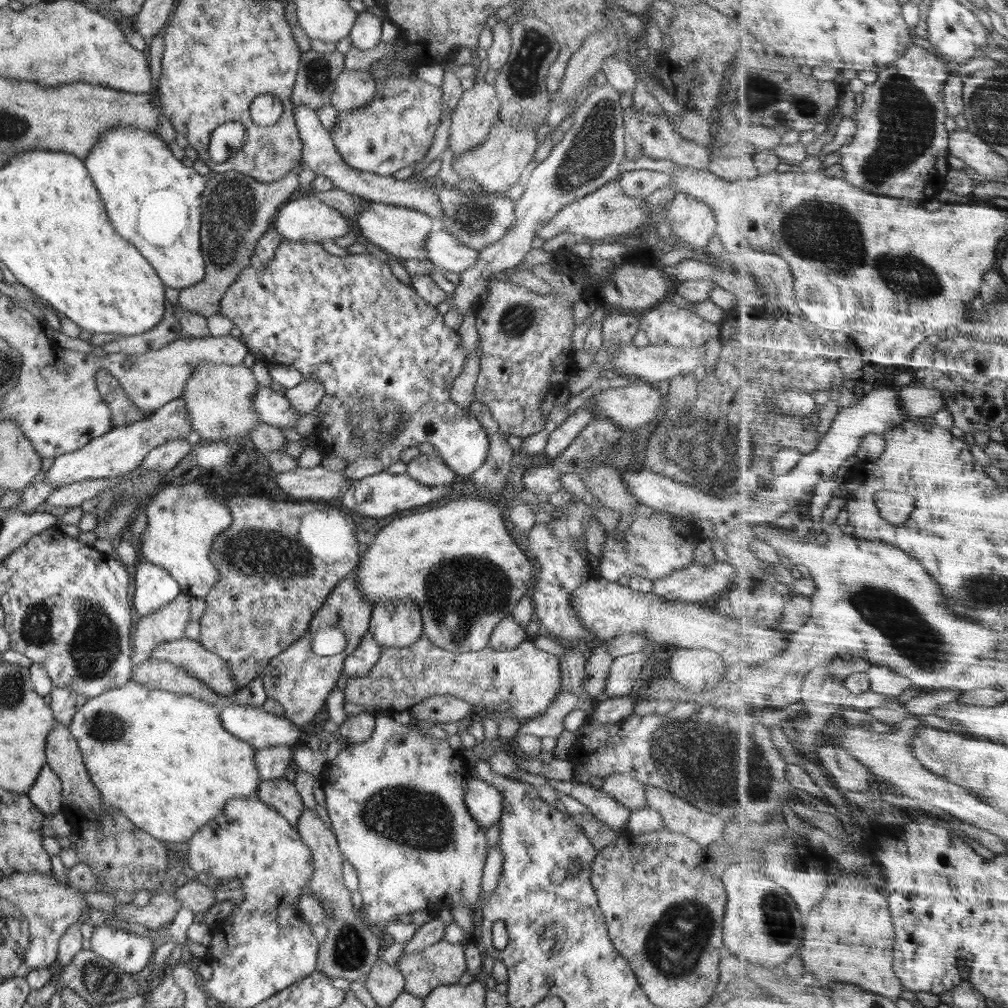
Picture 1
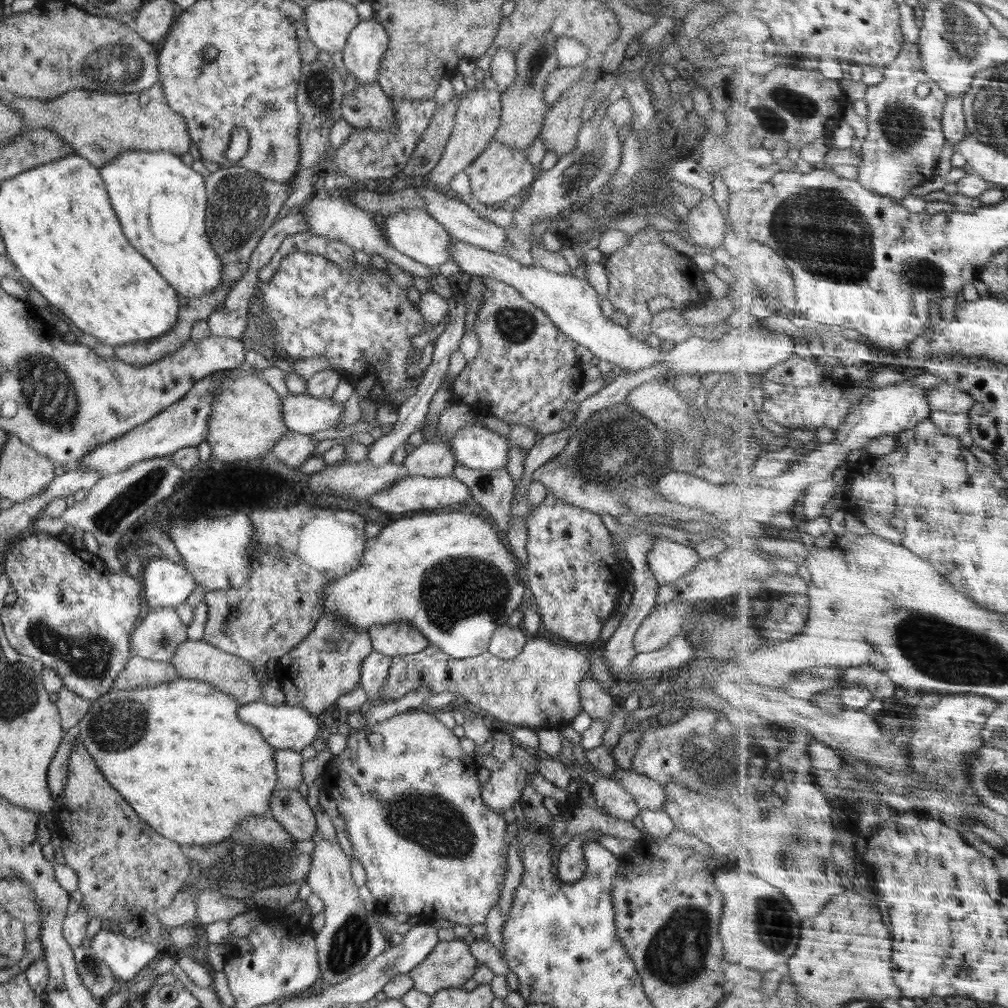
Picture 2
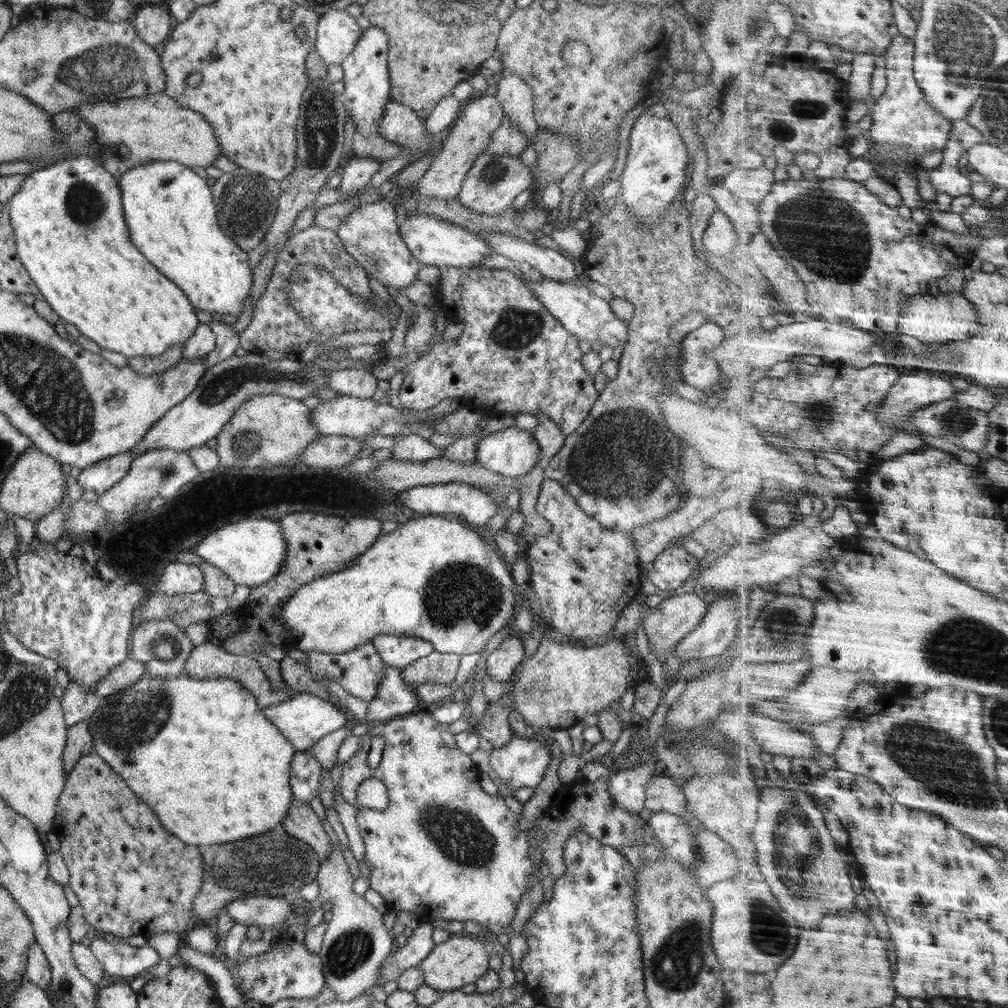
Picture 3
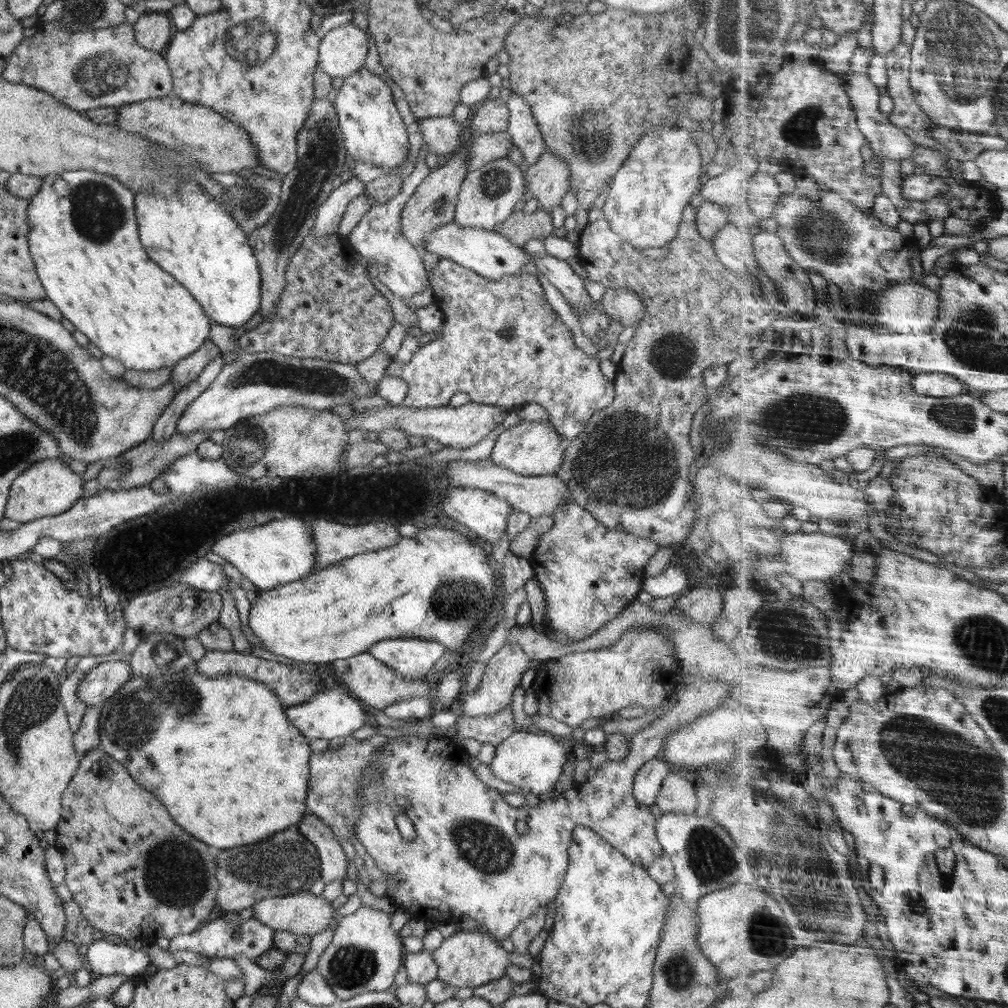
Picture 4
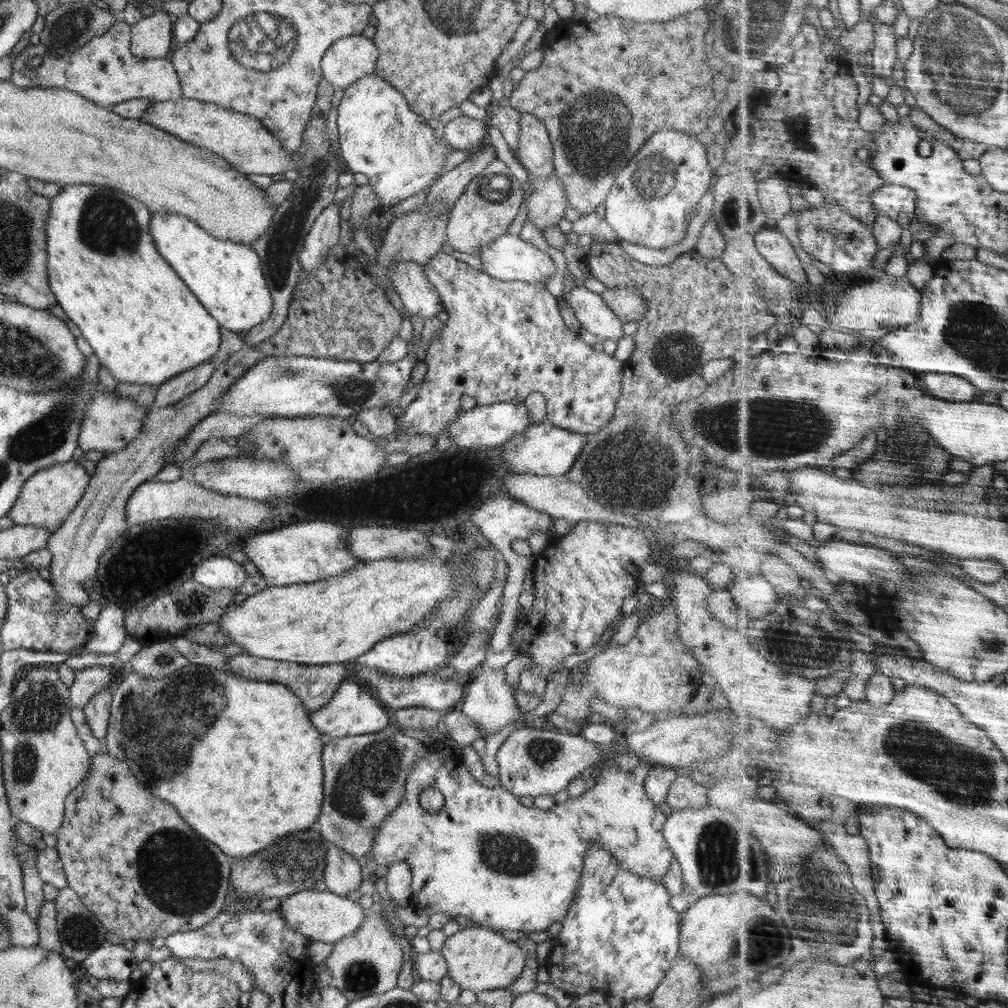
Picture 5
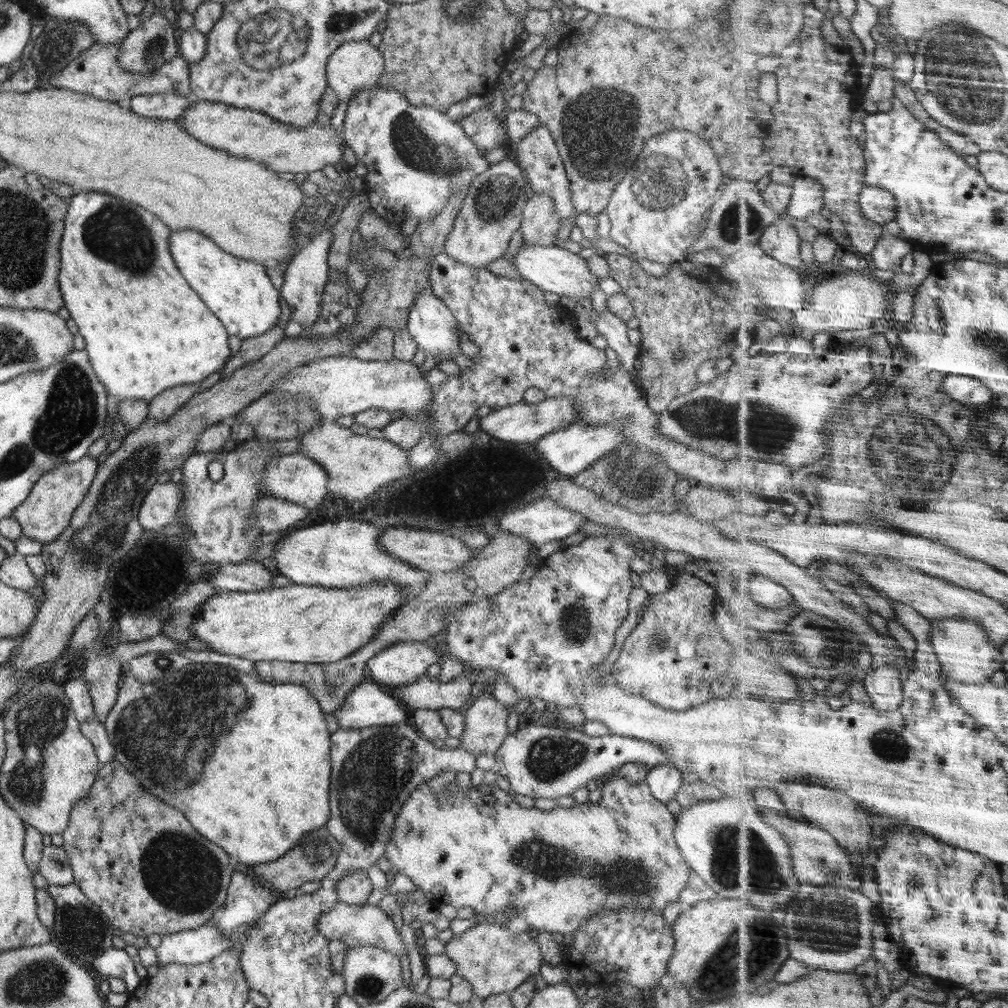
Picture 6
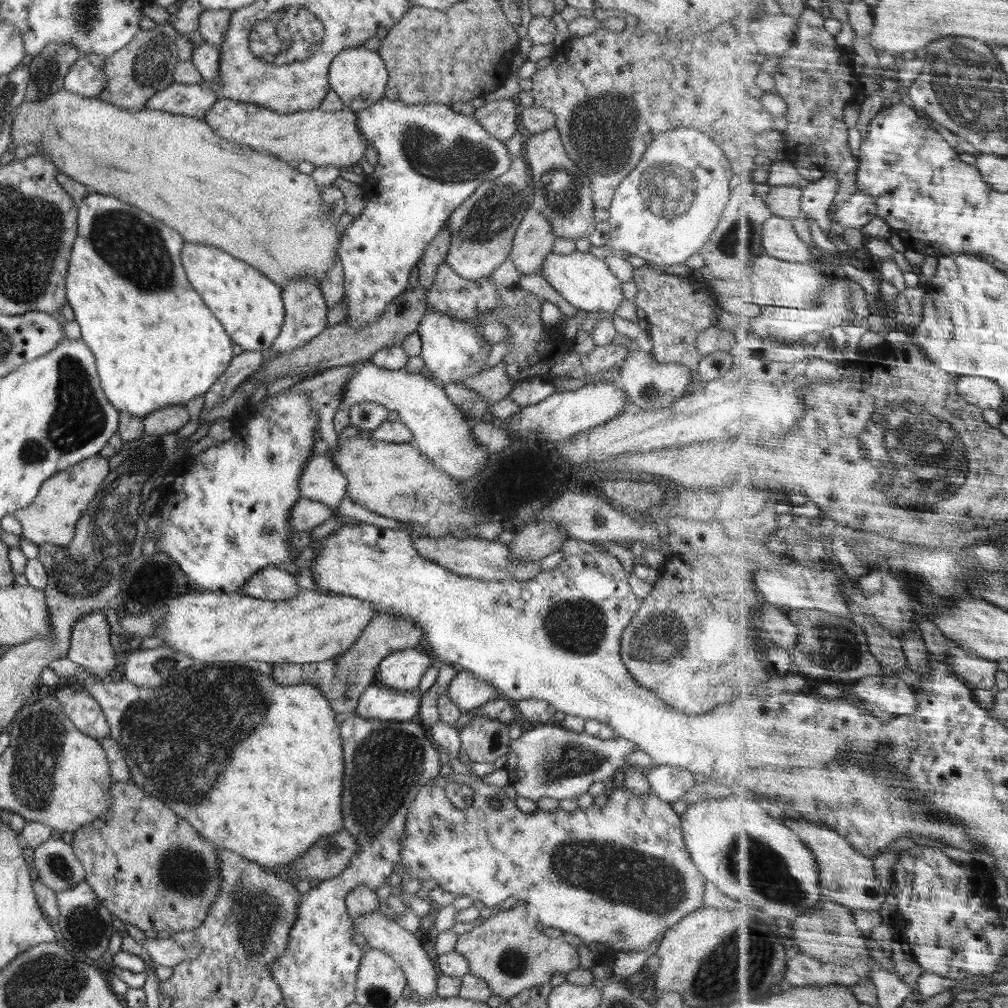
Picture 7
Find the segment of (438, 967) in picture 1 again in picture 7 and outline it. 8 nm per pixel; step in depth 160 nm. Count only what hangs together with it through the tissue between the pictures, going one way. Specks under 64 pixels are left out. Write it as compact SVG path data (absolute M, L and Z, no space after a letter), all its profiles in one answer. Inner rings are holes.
M522 904L510 910L498 909L480 926L458 937L456 951L468 961L470 972L481 978L493 995L503 999L508 1000L524 989L549 983L554 973L566 974L579 967L577 947L562 937L548 937L540 927L529 927L528 914Z

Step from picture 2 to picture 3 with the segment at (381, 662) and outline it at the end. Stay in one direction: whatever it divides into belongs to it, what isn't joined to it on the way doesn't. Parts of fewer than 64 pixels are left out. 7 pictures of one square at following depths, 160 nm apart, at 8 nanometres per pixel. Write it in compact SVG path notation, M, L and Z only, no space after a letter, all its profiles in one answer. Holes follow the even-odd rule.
M386 665L384 678L377 688L376 696L368 703L365 722L373 724L414 713L419 705L419 698L401 677L401 671Z

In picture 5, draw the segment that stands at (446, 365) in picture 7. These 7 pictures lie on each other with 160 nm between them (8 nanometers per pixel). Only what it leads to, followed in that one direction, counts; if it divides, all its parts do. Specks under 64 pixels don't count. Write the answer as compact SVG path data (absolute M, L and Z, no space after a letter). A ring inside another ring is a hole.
M398 261L389 270L393 289L402 299L405 310L426 320L438 319L444 312L443 303L435 286L427 279L424 266L412 261Z

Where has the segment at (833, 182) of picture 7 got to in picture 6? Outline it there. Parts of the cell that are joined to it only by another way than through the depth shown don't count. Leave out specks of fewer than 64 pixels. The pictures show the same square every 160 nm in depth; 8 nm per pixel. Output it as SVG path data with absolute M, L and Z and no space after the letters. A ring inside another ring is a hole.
M799 176L794 182L795 192L787 215L793 220L803 220L822 212L826 205L827 186L816 177Z

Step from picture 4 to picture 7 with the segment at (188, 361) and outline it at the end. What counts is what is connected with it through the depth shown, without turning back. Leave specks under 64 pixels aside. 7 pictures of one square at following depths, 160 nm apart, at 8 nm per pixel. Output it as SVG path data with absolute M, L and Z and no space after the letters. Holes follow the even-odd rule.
M180 403L171 407L156 409L143 419L144 435L162 436L162 434L176 433L190 420L190 413L185 405Z

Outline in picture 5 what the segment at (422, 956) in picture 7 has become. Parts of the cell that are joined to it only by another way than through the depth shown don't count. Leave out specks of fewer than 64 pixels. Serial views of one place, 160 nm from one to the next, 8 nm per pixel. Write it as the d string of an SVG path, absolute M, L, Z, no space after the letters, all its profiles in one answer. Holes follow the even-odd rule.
M316 888L284 897L281 899L278 910L282 913L286 925L293 928L294 932L303 934L308 940L331 943L354 934L354 931L357 931L362 926L364 918L369 913L363 906L348 899L348 897L343 897L330 891L317 891Z

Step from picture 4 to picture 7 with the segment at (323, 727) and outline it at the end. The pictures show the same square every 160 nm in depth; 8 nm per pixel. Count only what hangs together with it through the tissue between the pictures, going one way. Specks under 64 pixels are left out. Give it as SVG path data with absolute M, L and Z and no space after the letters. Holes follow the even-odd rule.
M368 685L358 701L355 714L380 721L410 721L419 711L421 696L413 691Z

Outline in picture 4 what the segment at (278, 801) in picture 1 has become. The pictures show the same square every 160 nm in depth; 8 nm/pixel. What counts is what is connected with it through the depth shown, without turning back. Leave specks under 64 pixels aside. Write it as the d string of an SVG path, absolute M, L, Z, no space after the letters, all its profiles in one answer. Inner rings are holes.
M308 811L298 824L297 831L316 848L321 861L321 879L325 884L334 880L343 882L346 878L348 861L333 830Z

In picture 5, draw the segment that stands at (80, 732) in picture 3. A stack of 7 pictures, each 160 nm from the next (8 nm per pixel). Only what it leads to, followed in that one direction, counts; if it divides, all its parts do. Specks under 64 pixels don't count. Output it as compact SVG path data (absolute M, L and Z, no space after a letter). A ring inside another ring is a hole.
M105 686L83 708L86 722L99 742L105 740L114 686Z

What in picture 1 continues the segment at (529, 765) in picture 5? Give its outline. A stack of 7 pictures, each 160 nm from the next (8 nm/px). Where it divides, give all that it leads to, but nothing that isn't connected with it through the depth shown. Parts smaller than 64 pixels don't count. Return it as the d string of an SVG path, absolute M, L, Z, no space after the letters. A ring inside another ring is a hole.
M470 777L466 788L466 807L478 825L489 828L500 821L504 796L500 789Z

